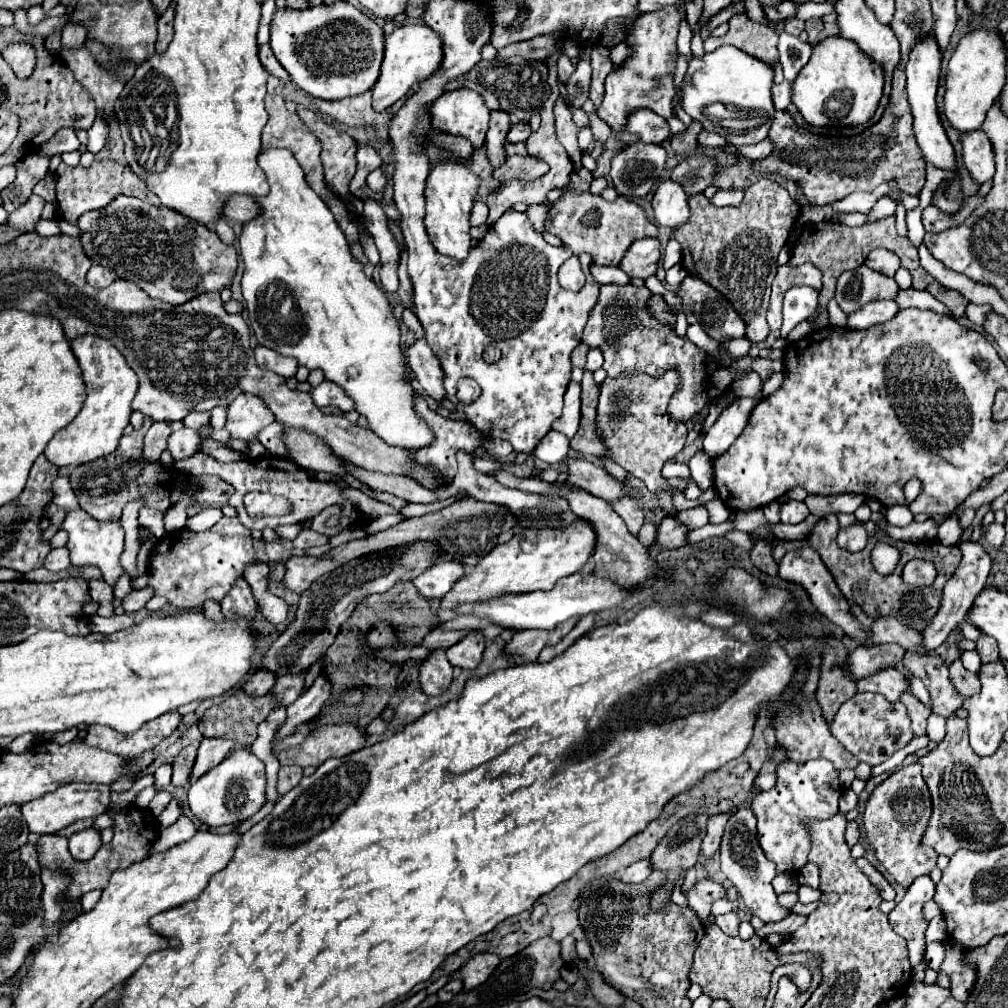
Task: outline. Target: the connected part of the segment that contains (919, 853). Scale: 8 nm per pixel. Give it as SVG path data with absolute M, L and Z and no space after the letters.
M908 764L896 770L888 780L876 786L864 810L864 828L868 842L876 850L876 858L904 888L908 888L914 878L930 874L938 858L932 848L922 846L922 836L928 826L928 818L932 816L932 800L920 768L920 764Z

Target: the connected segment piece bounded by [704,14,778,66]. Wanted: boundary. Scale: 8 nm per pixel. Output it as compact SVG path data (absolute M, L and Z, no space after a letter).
M746 14L732 16L730 30L722 38L708 38L704 44L704 50L714 52L716 48L720 48L724 44L738 46L742 52L746 52L770 66L774 66L778 62L778 50L776 50L778 34L766 24L752 22Z

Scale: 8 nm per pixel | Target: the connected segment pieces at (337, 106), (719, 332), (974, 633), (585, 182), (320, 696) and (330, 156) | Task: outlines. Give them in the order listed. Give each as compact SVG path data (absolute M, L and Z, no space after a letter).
M364 92L360 96L352 96L352 98L344 98L344 100L336 100L336 102L326 102L320 98L312 98L312 104L328 114L334 116L336 120L348 124L348 126L368 126L374 124L376 126L376 134L380 140L388 138L388 124L394 118L394 114L400 110L400 106L404 104L404 98L400 102L396 102L396 106L384 110L384 112L374 112L370 106L370 92Z
M686 276L676 294L682 298L682 310L692 310L698 324L714 340L724 342L732 338L744 338L744 320L736 314L734 306L702 278Z
M962 620L962 622L958 624L958 630L960 630L960 632L962 632L962 636L964 636L964 638L968 638L968 640L978 640L978 638L980 638L980 634L982 634L976 626L972 626L972 624L970 624L970 622L966 622L966 620Z
M574 164L574 174L570 176L568 188L580 192L580 190L588 190L590 184L592 184L592 174L582 164Z
M320 674L316 678L316 682L312 684L312 688L308 692L304 692L292 706L286 708L288 710L288 718L286 718L284 726L278 730L274 740L284 740L290 734L294 734L300 724L306 724L306 722L314 720L320 714L320 710L322 710L322 706L328 700L330 694L332 694L332 686L326 680L326 676Z
M298 106L298 116L322 142L320 158L324 166L324 178L340 194L348 194L348 184L356 174L356 140L350 138L346 132L326 124L320 114L308 110L306 106Z

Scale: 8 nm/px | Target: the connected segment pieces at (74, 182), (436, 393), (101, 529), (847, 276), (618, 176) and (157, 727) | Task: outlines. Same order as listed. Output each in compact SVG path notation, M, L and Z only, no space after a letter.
M94 160L90 168L84 166L66 166L64 162L58 166L56 170L56 200L58 200L58 218L76 224L76 220L90 210L100 210L104 206L108 206L108 202L112 202L116 196L126 194L126 196L134 196L140 198L152 206L160 206L160 200L156 198L156 194L152 194L146 184L132 174L132 170L126 164L120 164L116 160Z
M418 340L406 348L406 356L416 380L422 384L426 394L436 402L442 402L446 398L444 372L440 370L438 358L432 356L430 346L424 340Z
M70 510L66 520L62 522L62 530L68 532L68 544L70 560L74 566L96 566L100 568L104 582L114 586L118 578L124 574L124 568L120 564L120 554L124 552L124 530L118 522L100 522L86 514L84 510Z
M862 264L856 270L840 274L834 300L838 302L842 312L852 314L852 310L858 310L860 306L874 300L896 300L898 292L900 288L894 278L878 274Z
M636 142L618 152L612 160L612 184L618 196L636 200L656 184L666 164L666 150L660 144Z
M174 710L160 718L154 718L152 722L146 722L140 730L132 734L120 734L108 726L90 726L84 742L106 752L120 754L124 758L136 758L168 738L178 728L180 720L182 716Z

